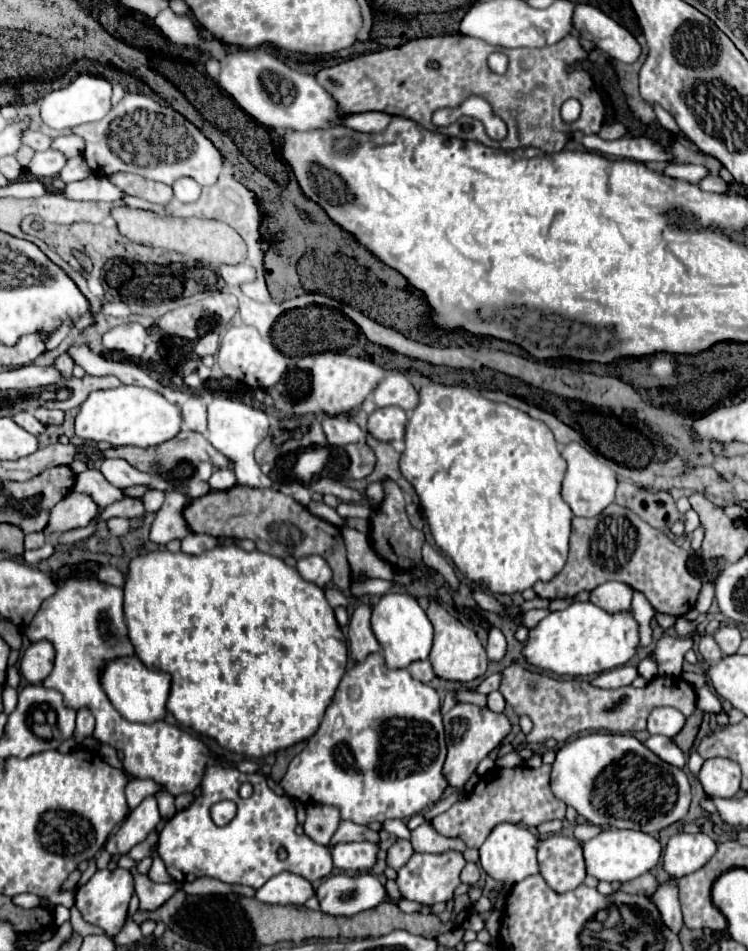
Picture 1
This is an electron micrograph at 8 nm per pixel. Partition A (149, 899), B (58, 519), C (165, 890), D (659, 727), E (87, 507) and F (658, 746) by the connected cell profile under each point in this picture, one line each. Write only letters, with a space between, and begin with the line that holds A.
A C
B E
D
F

